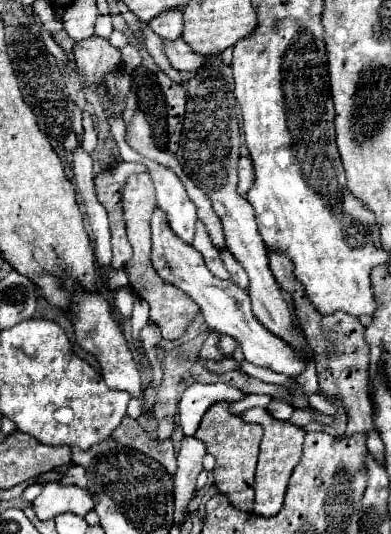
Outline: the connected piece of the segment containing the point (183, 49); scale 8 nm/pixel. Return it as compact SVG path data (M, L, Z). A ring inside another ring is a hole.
M178 38L178 42L164 42L162 40L162 44L164 44L166 58L170 60L170 64L176 70L192 70L192 72L196 72L204 62L204 56L192 52L190 46L182 38Z

